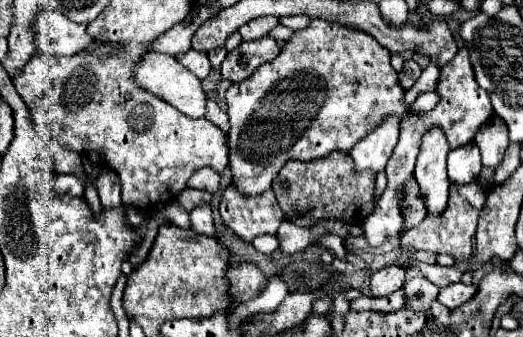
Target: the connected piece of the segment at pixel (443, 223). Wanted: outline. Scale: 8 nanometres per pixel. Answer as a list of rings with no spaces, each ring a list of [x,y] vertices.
[[[480,181],[476,183],[464,183],[464,187],[452,187],[450,183],[450,195],[448,195],[448,207],[444,209],[442,215],[428,215],[418,227],[406,231],[406,235],[402,235],[400,245],[402,249],[424,249],[424,251],[432,251],[432,253],[448,253],[452,255],[456,261],[466,261],[472,257],[472,237],[476,231],[476,221],[478,221],[478,213],[486,203],[486,195],[488,191],[480,185]]]

